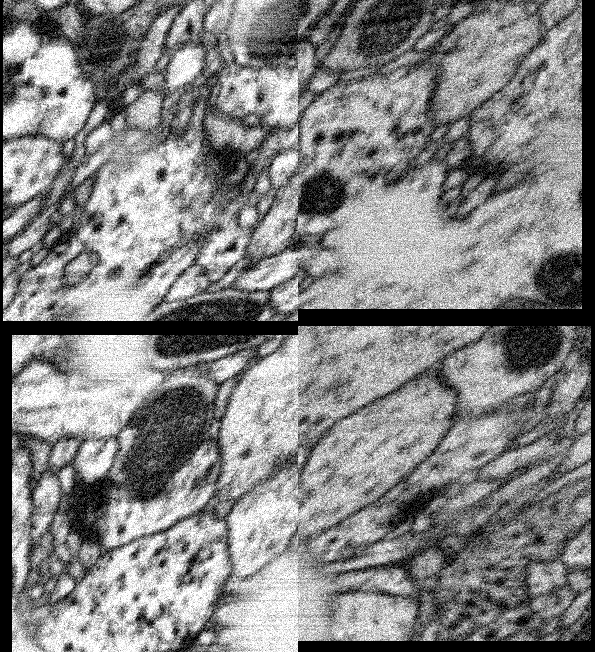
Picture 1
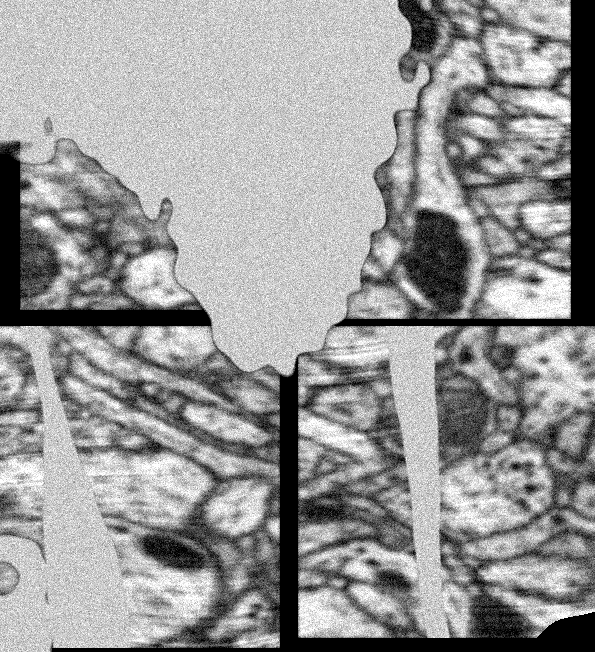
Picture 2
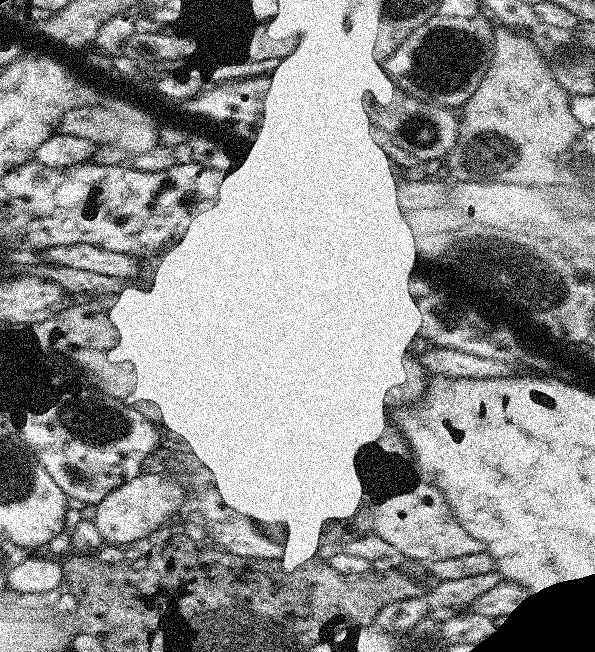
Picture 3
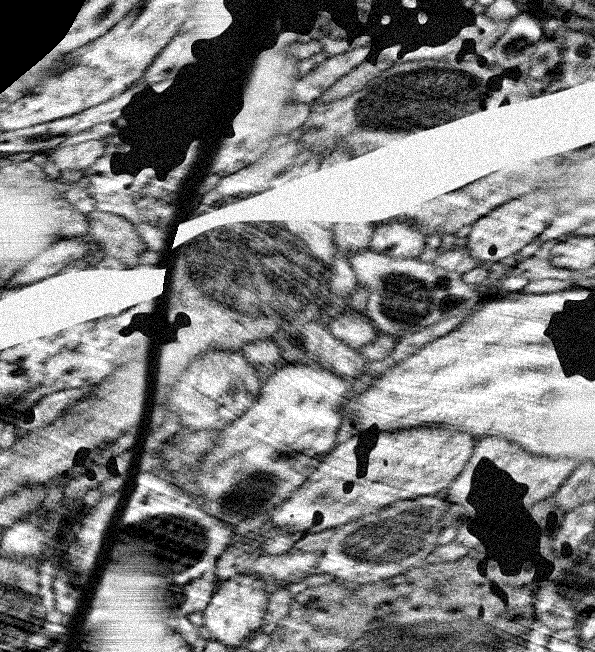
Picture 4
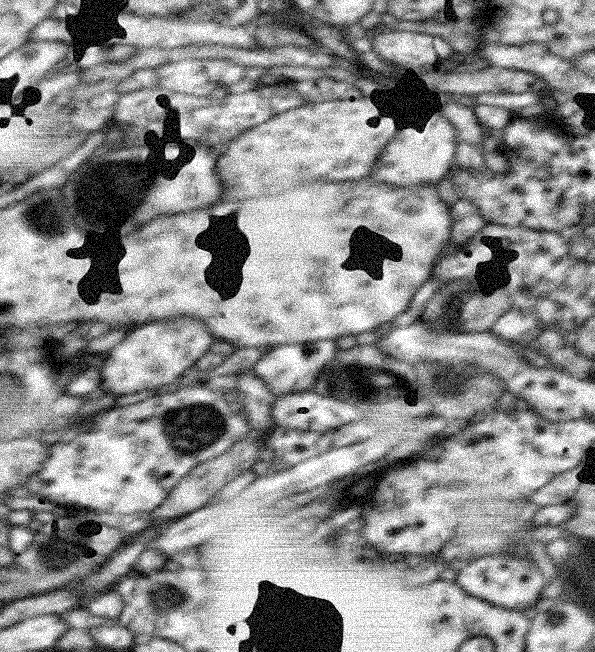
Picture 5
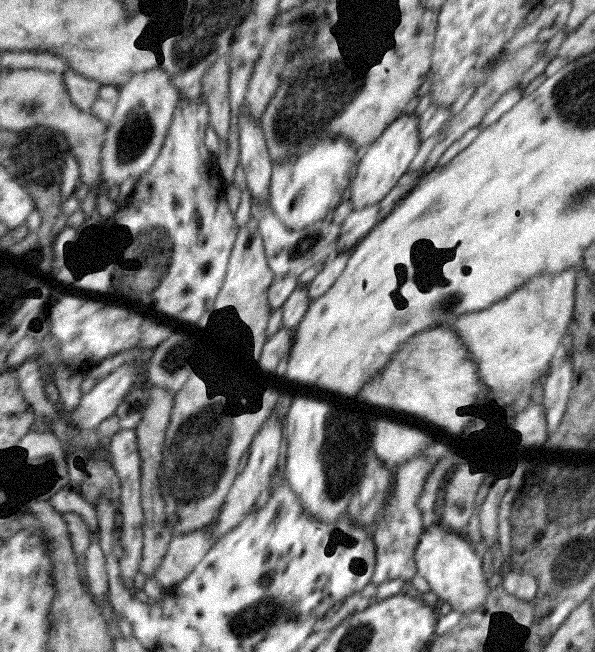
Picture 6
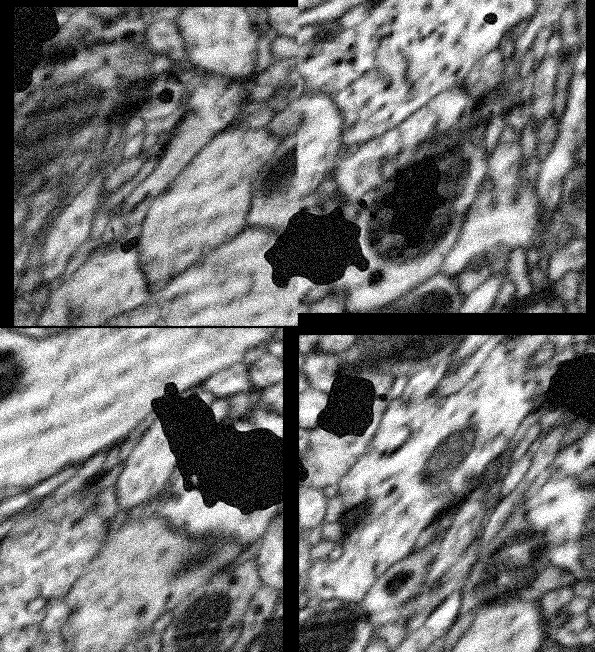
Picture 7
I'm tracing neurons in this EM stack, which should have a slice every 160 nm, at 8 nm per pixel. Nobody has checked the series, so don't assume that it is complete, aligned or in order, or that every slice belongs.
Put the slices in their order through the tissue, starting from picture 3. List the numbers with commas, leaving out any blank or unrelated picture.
3, 4, 6, 7, 1, 5, 2

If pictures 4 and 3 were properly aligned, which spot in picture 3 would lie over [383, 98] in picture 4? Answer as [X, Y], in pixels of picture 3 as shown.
[475, 256]

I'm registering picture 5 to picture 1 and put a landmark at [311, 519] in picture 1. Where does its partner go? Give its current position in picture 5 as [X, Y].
[356, 125]

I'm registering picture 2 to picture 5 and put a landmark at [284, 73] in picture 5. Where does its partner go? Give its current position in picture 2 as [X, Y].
[92, 414]

